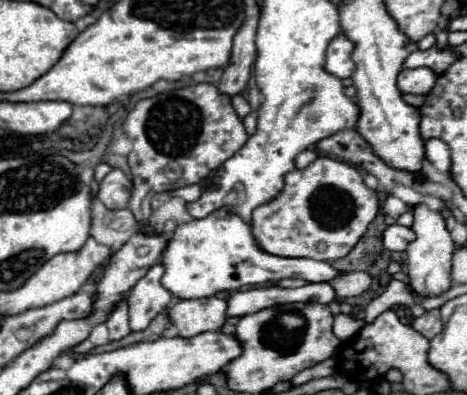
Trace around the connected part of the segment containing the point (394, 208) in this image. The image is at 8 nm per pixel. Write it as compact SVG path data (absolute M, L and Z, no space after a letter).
M388 196L386 198L386 202L384 202L384 212L388 214L388 216L394 216L394 218L398 218L400 214L404 214L404 212L408 212L408 204L404 204L400 198L396 198L396 196Z

